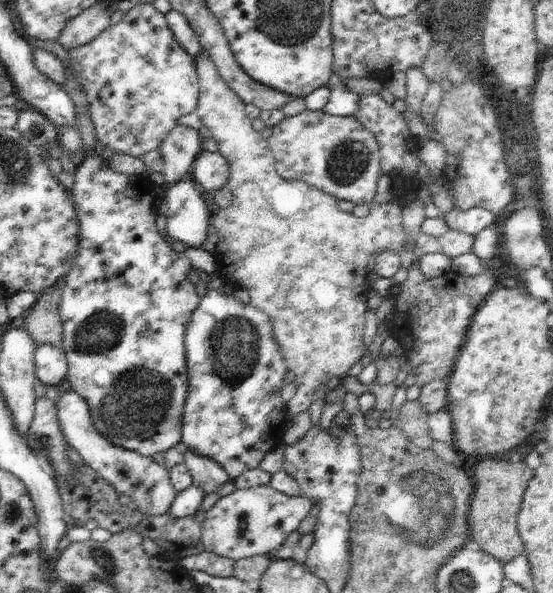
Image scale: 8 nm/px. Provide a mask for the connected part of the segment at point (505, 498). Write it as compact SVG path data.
M493 457L487 461L479 461L473 467L473 497L467 513L469 519L469 545L479 551L489 553L499 559L503 565L523 553L523 541L517 533L517 513L521 509L523 493L527 483L533 479L533 469L529 469L523 461L509 463L503 457Z

